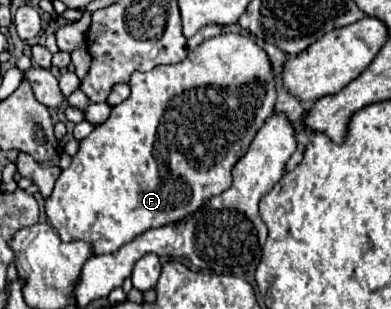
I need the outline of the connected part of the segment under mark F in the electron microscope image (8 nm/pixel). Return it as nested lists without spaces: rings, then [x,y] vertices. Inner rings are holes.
[[[221,33],[219,37],[211,37],[211,39],[203,41],[181,63],[155,65],[147,73],[135,71],[131,75],[129,85],[131,85],[131,95],[123,103],[115,105],[113,111],[111,111],[111,117],[105,123],[97,125],[81,141],[81,147],[79,147],[77,155],[73,157],[71,165],[65,171],[61,171],[61,175],[59,175],[55,187],[53,187],[53,193],[45,199],[47,219],[53,225],[53,229],[57,231],[57,235],[63,241],[67,241],[67,237],[69,237],[73,241],[81,239],[81,241],[91,243],[95,255],[115,253],[125,243],[133,241],[137,235],[141,235],[147,229],[153,229],[153,227],[159,227],[159,225],[171,225],[171,221],[181,221],[183,217],[189,217],[191,213],[195,213],[195,209],[203,207],[205,201],[209,201],[211,197],[215,197],[215,195],[223,193],[225,189],[229,189],[231,187],[233,165],[239,161],[239,157],[243,157],[243,153],[247,153],[247,149],[249,149],[255,133],[263,125],[265,117],[269,117],[273,113],[273,105],[275,105],[275,99],[277,99],[275,81],[273,81],[273,75],[271,75],[271,63],[267,59],[265,51],[251,37],[245,37],[245,35],[239,35],[239,33]]]

